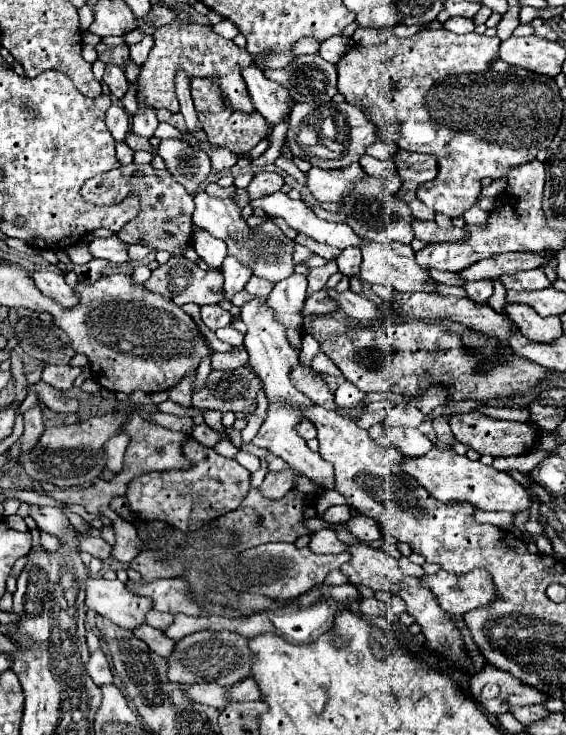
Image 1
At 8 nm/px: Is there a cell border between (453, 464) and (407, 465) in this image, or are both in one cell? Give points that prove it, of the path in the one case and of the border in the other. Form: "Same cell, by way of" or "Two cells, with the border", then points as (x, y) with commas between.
Same cell, by way of (411, 469)

